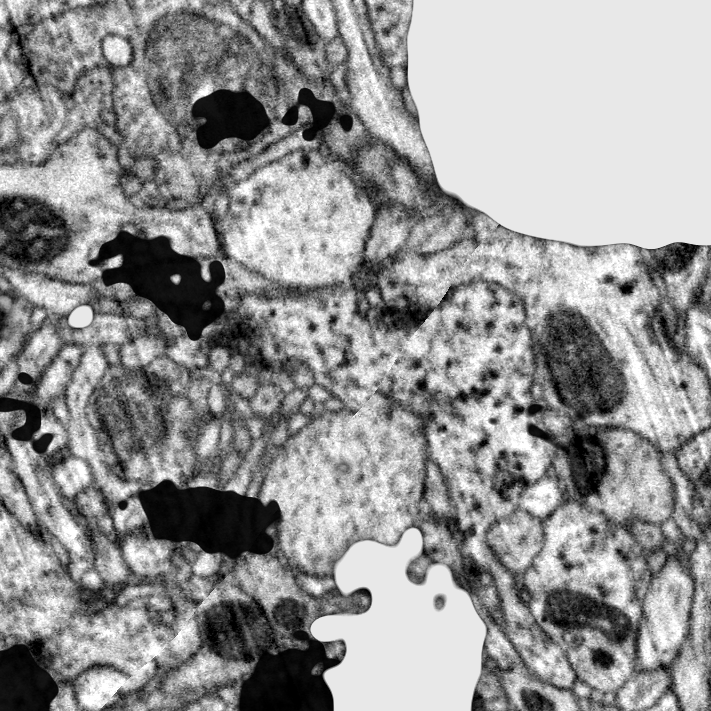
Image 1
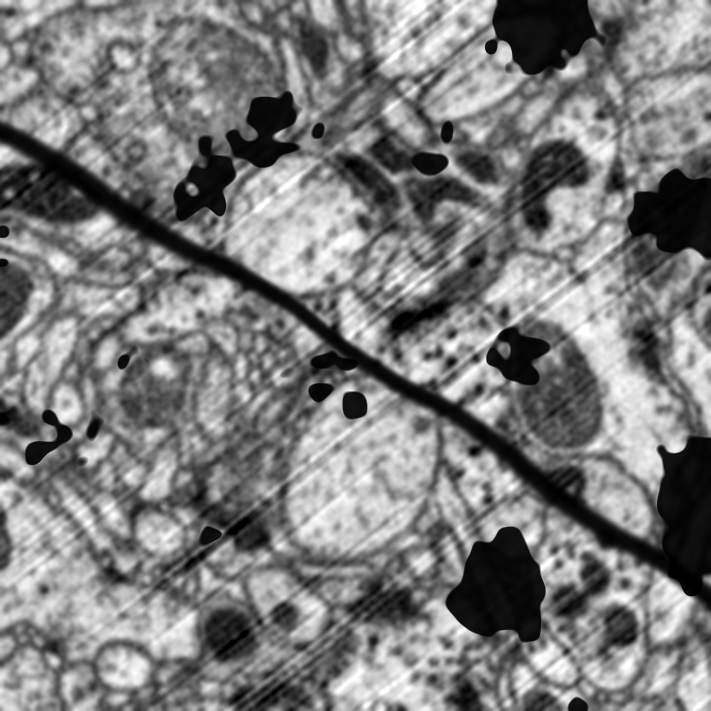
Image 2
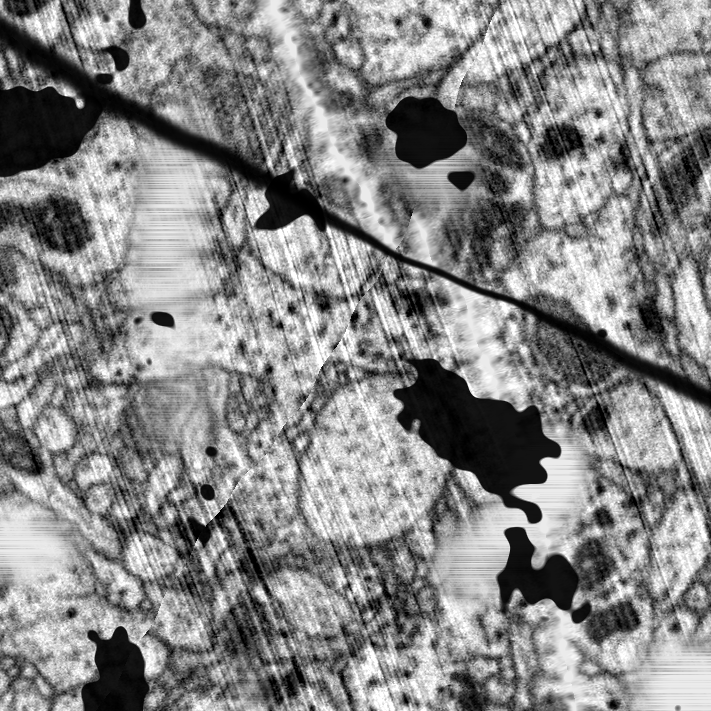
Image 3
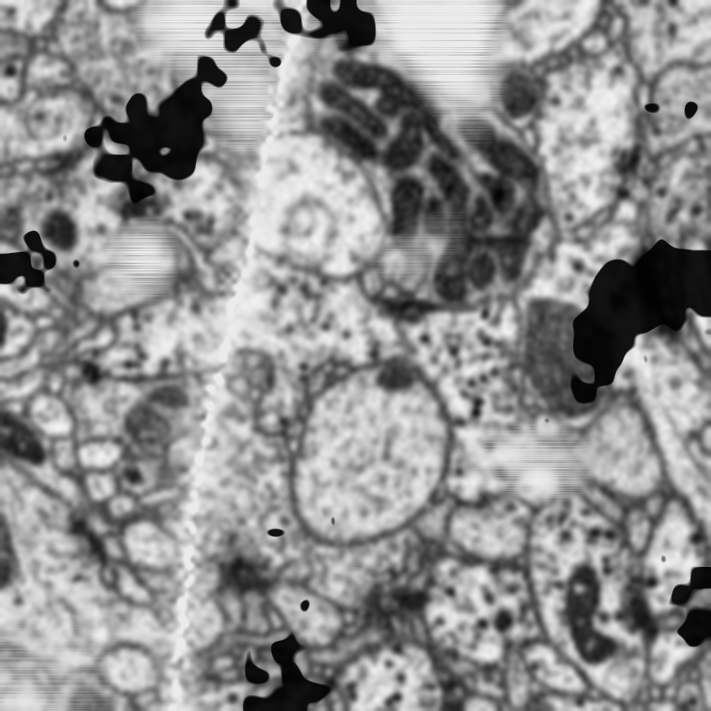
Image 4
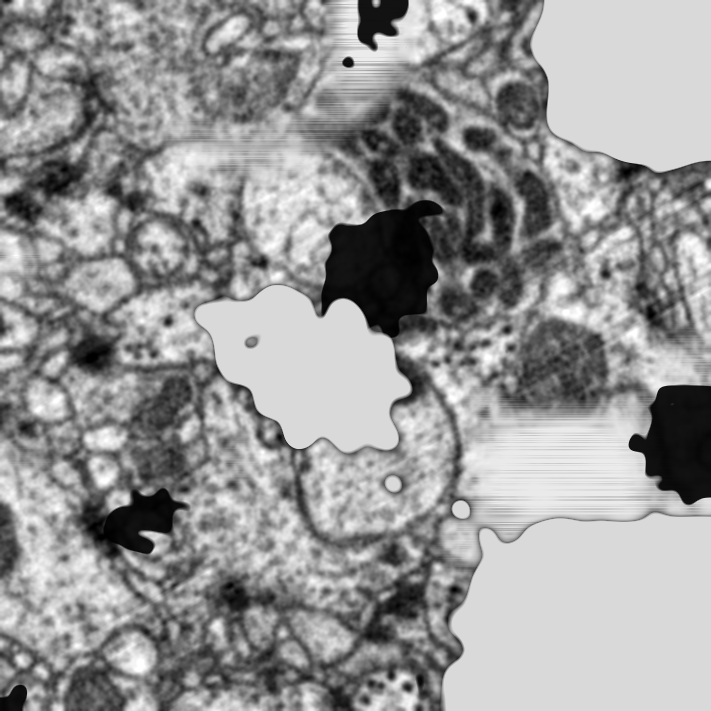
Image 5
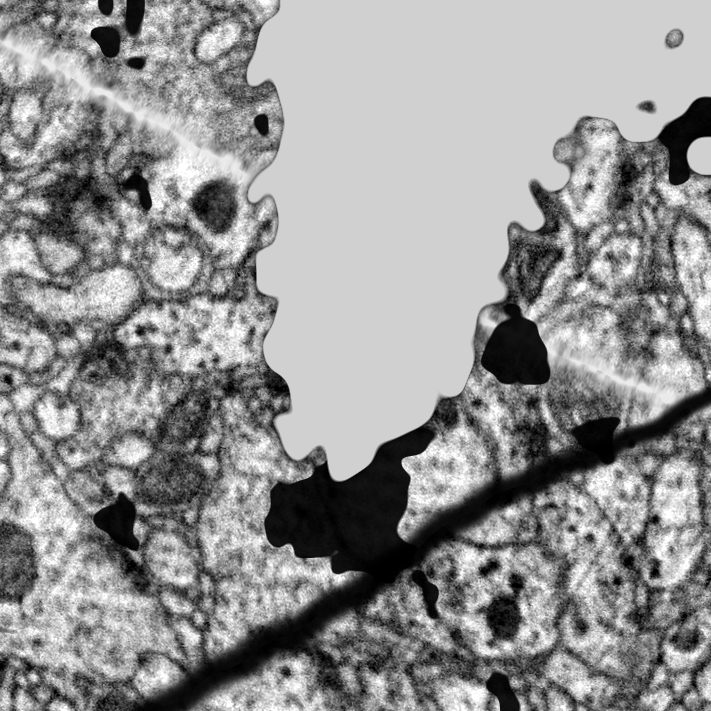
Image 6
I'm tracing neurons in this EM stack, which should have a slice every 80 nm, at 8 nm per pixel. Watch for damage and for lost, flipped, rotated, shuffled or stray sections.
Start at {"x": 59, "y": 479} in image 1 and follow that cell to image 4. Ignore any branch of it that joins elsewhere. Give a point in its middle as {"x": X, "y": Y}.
{"x": 100, "y": 454}

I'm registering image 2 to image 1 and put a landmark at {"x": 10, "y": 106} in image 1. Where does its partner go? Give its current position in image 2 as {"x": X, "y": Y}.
{"x": 6, "y": 116}

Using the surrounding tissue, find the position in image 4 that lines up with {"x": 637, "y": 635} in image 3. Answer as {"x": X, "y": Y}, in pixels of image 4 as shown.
{"x": 629, "y": 661}

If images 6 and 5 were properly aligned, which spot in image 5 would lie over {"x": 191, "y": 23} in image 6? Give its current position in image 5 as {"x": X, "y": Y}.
{"x": 198, "y": 24}

